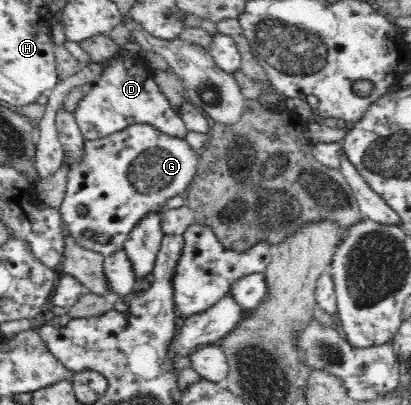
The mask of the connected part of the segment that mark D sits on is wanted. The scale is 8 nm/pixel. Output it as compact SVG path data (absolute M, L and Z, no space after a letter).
M122 62L111 65L106 65L100 72L100 78L91 85L88 94L84 94L84 98L78 102L74 110L73 115L85 140L104 138L130 125L140 123L152 125L168 136L184 139L188 131L185 122L160 90L152 77L153 73L137 64L132 68L122 66Z

